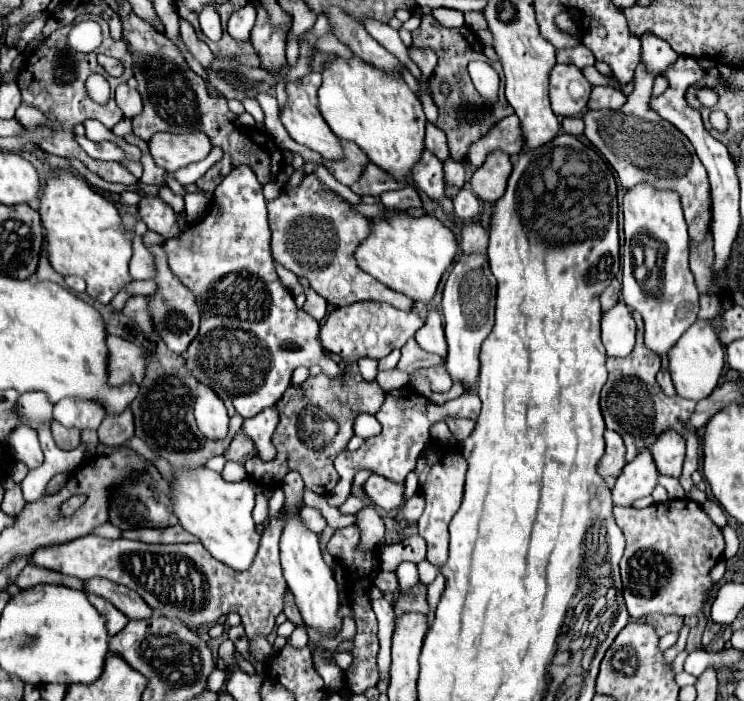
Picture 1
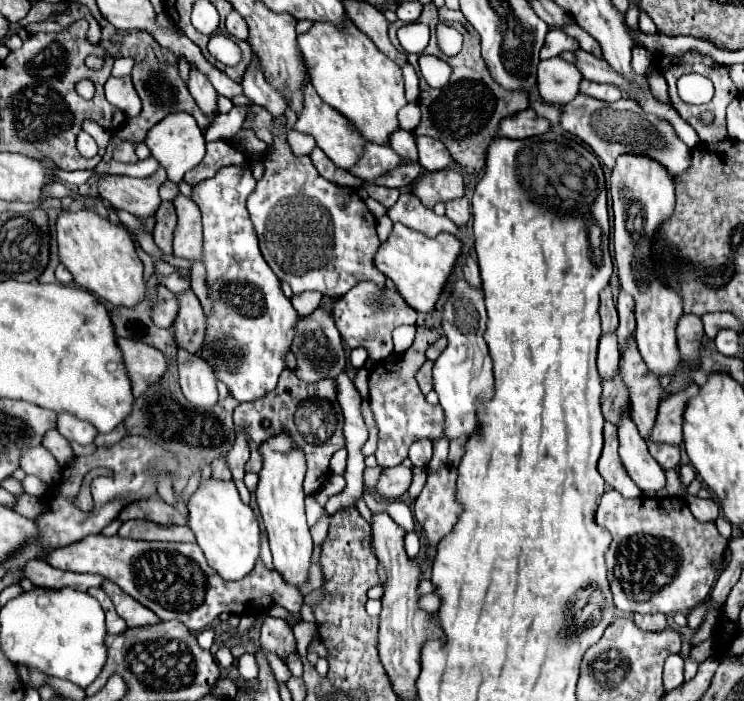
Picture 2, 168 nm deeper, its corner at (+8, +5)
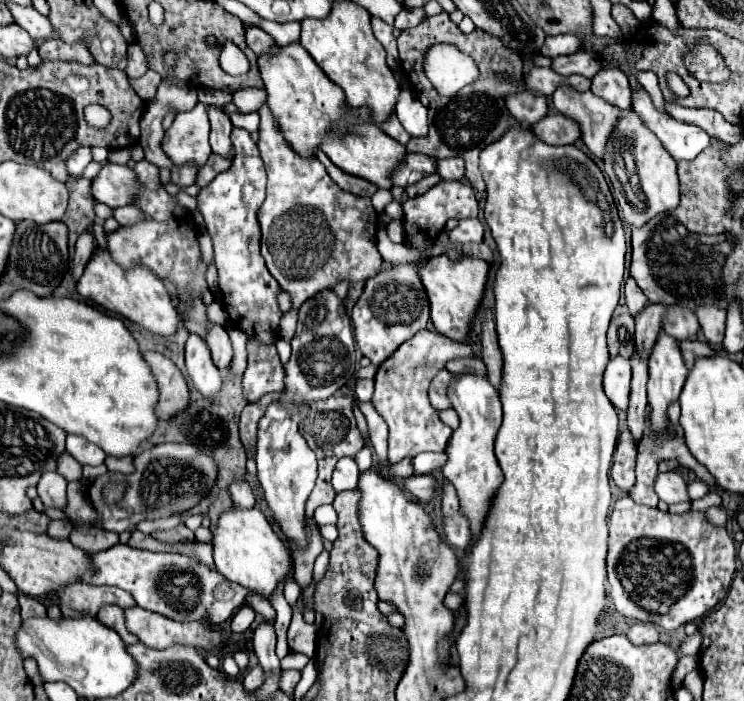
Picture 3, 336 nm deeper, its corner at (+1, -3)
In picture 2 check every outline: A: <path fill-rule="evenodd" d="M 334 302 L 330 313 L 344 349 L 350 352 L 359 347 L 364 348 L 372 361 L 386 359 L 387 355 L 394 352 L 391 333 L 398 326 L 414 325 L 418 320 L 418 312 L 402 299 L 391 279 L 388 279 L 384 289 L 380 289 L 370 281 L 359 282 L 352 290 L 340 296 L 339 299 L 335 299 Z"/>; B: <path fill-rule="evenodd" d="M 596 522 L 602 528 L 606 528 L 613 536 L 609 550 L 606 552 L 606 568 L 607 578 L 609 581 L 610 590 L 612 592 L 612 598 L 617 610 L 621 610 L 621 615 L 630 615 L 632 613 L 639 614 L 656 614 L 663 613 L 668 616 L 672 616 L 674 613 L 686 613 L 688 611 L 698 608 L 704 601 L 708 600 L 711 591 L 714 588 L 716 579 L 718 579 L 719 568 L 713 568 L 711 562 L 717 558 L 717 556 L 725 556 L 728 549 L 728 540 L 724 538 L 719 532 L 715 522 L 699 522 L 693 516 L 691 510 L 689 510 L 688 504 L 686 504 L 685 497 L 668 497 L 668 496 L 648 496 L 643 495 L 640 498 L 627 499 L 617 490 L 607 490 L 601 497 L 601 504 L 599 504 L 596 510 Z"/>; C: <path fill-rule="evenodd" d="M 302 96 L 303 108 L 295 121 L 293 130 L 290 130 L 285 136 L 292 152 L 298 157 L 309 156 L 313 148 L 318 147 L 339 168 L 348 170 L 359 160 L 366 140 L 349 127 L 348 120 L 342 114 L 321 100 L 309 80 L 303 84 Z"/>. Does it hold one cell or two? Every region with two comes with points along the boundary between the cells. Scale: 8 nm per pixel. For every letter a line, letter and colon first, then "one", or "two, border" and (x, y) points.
A: one
B: one
C: two, border (293, 129), (308, 133), (317, 146)

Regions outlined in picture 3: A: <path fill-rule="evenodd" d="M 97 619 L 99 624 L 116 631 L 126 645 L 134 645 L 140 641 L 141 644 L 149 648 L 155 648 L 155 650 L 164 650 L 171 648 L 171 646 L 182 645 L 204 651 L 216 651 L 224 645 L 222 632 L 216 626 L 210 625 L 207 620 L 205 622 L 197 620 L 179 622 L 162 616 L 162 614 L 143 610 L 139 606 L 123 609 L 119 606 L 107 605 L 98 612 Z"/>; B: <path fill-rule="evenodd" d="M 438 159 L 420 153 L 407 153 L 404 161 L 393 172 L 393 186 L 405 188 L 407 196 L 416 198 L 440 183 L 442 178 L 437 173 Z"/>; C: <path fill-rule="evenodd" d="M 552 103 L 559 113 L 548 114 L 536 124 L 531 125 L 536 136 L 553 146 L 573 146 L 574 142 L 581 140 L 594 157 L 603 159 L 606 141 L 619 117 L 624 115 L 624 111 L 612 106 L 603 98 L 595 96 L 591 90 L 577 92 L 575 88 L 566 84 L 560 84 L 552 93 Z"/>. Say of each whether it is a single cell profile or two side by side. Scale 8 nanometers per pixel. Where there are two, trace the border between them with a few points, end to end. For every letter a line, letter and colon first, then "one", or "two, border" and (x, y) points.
A: two, border (124, 609), (125, 625), (139, 640)
B: two, border (436, 173), (429, 173), (421, 180), (405, 188)
C: two, border (559, 113), (571, 117), (577, 123), (581, 139)

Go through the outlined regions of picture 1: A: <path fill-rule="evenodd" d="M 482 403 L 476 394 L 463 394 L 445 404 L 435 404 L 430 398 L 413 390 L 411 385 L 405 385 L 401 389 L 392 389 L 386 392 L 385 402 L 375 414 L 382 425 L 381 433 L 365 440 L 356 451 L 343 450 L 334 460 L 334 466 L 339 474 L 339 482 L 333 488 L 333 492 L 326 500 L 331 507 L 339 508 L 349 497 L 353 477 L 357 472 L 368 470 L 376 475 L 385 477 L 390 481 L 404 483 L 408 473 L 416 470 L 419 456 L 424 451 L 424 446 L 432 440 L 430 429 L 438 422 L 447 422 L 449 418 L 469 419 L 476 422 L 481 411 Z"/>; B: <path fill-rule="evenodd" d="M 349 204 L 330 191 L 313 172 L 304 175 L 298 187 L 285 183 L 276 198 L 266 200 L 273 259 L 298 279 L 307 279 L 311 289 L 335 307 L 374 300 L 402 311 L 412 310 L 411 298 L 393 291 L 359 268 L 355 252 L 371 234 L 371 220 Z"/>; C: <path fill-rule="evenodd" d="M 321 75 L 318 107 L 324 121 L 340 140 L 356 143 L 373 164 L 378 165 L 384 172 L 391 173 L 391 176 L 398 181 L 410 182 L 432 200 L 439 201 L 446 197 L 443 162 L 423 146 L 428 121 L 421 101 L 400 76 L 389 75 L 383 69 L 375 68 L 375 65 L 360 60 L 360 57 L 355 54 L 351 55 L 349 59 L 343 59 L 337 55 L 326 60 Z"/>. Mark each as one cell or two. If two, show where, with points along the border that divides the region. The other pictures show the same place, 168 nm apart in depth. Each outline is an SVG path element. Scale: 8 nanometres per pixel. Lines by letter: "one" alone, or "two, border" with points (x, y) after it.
A: one
B: one
C: two, border (424, 148), (413, 165), (410, 173), (411, 182)

